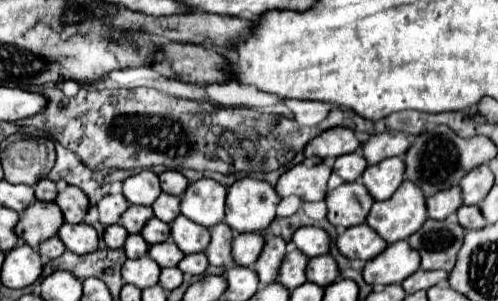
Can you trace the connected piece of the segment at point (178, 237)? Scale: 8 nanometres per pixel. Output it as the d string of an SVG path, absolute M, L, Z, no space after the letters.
M178 216L172 222L172 240L184 254L204 252L210 244L210 230L188 220L186 216Z

